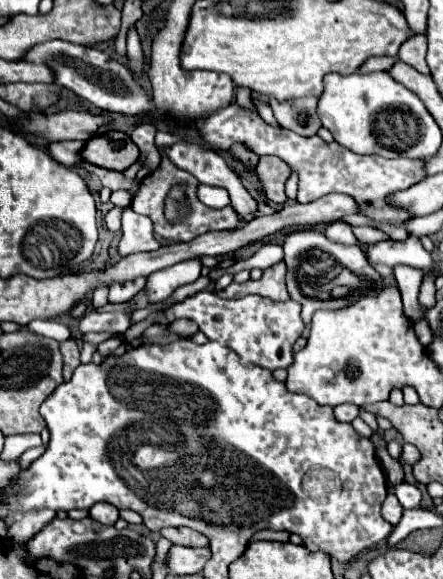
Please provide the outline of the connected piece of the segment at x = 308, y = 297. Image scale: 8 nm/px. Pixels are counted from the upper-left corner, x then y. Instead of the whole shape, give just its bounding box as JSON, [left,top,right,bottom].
[283,230,383,324]

